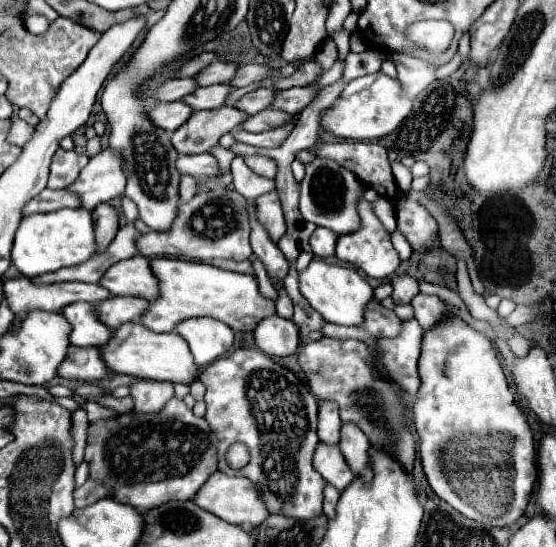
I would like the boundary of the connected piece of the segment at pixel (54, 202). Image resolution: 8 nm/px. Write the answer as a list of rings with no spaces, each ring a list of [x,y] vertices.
[[[45,188],[41,194],[37,194],[23,210],[23,214],[33,212],[53,212],[61,208],[81,208],[81,198],[69,190],[51,190]]]

